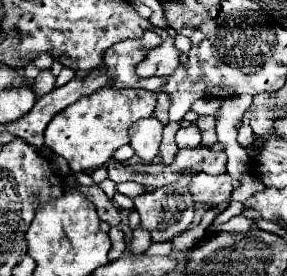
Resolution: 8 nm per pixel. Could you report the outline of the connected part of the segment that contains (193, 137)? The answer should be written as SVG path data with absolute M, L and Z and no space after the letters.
M195 124L191 126L183 126L179 132L177 132L177 146L179 148L195 148L201 144L201 132Z

